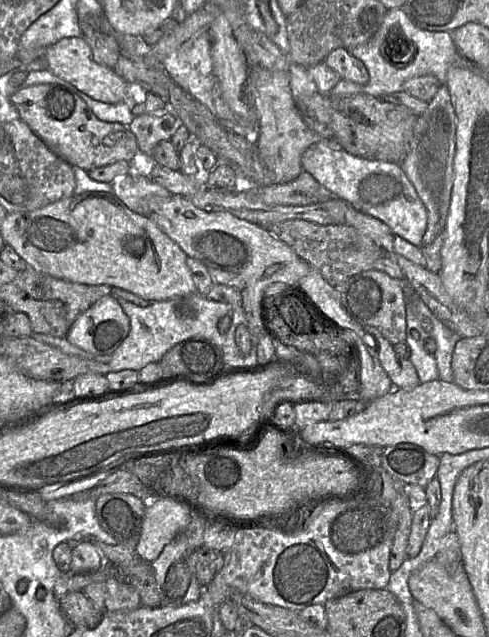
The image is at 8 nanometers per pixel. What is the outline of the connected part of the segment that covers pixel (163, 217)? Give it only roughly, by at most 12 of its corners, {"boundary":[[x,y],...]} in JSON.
{"boundary":[[152,196],[147,217],[186,256],[245,281],[253,338],[274,283],[311,267],[268,230],[186,196]]}

